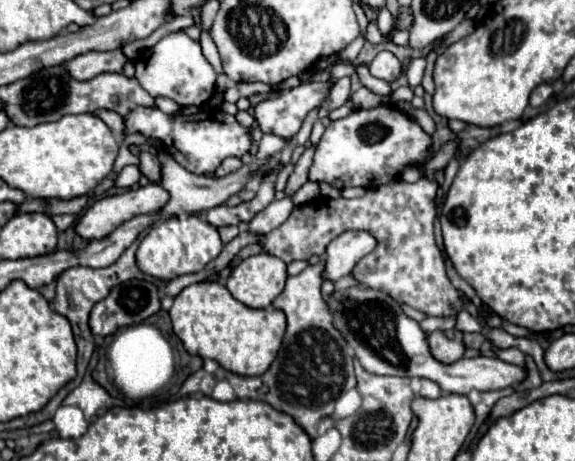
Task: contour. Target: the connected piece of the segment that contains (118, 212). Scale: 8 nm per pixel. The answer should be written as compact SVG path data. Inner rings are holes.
M148 184L148 186L140 186L138 190L126 190L122 194L114 194L114 196L104 196L100 200L96 200L74 224L74 232L82 238L82 240L100 240L106 238L108 234L112 234L112 230L116 230L116 226L124 224L126 220L132 220L134 216L140 214L150 214L160 210L166 202L168 202L168 192L158 186L158 184Z

